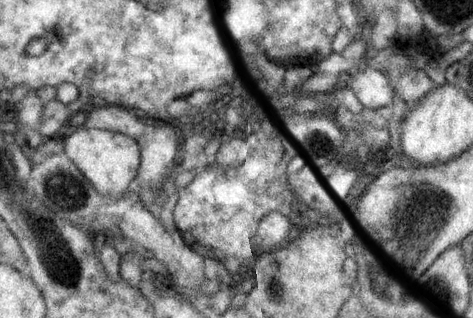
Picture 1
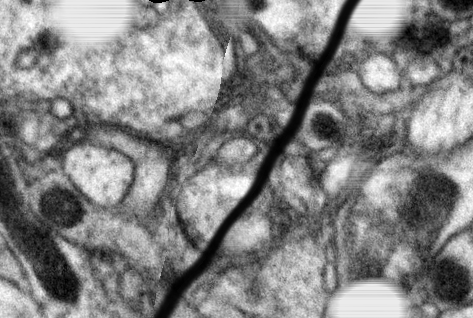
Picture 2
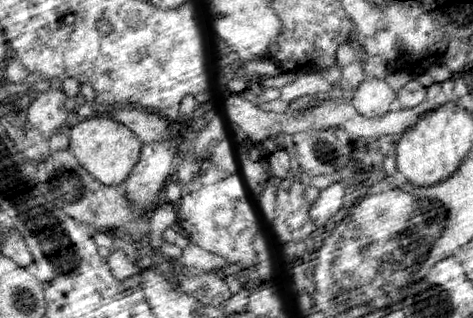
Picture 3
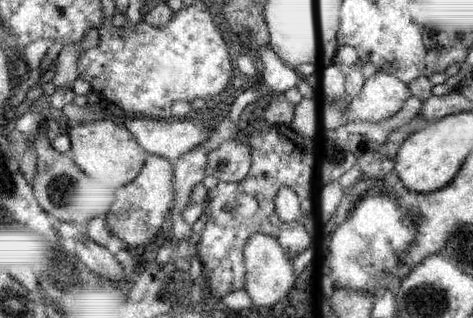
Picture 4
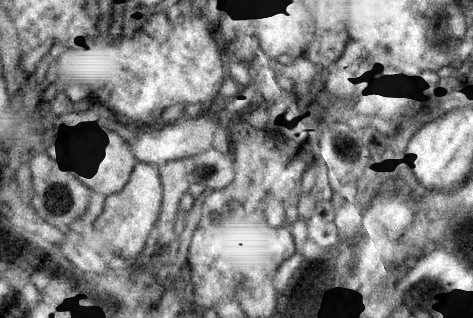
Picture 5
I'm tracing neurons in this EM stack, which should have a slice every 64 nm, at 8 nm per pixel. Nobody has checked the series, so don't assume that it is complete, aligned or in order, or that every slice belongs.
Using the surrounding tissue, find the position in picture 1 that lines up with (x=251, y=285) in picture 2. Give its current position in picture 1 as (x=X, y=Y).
(x=270, y=284)

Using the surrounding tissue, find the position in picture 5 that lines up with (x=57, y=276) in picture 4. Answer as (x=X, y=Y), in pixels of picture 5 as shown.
(x=56, y=284)

